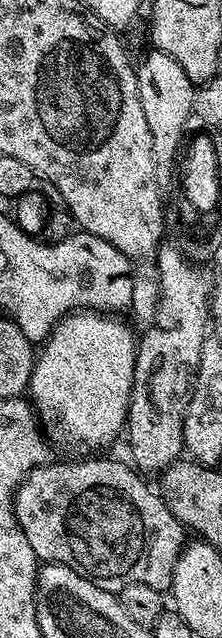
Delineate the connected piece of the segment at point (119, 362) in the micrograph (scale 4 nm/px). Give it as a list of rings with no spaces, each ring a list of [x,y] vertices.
[[[93,310],[72,312],[60,318],[42,343],[31,370],[29,398],[52,439],[107,446],[124,433],[135,375],[137,334],[119,318]]]

